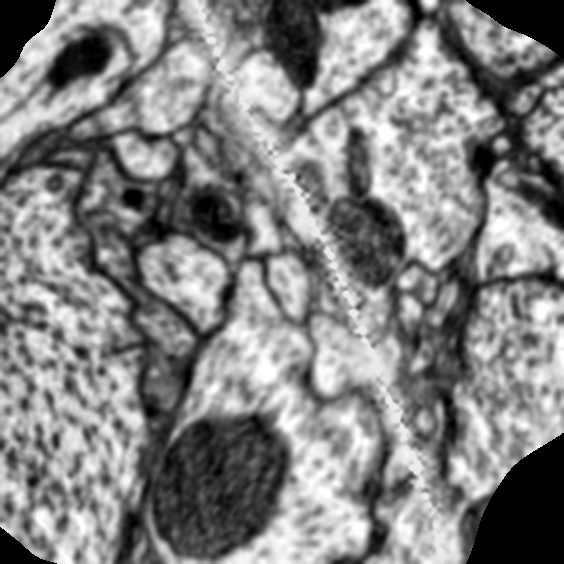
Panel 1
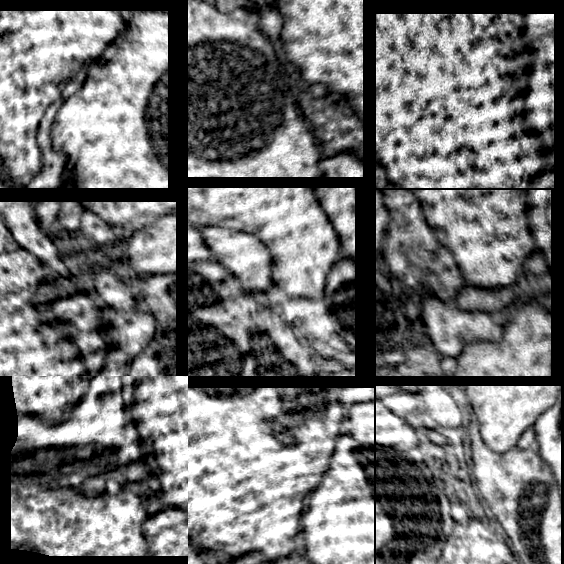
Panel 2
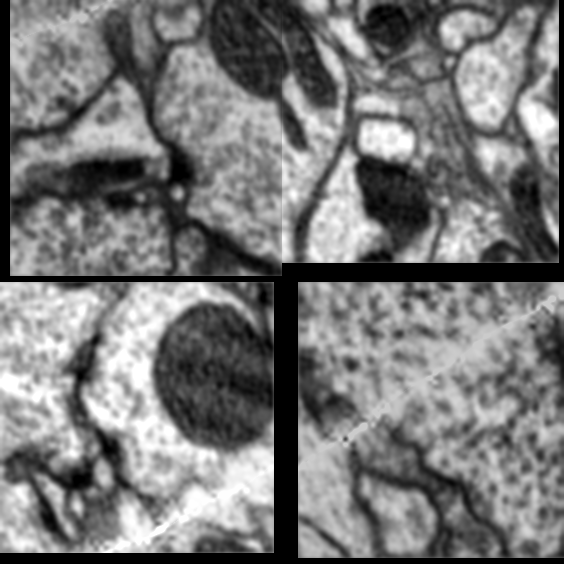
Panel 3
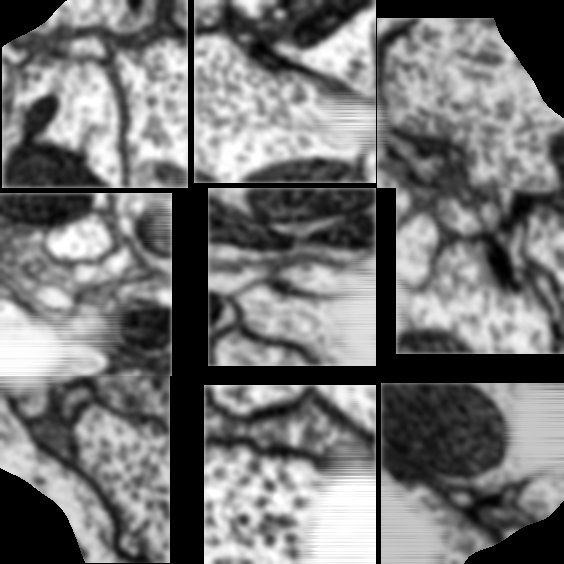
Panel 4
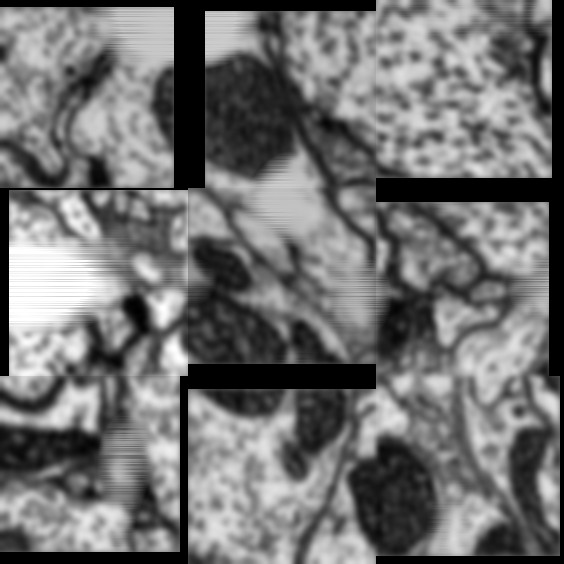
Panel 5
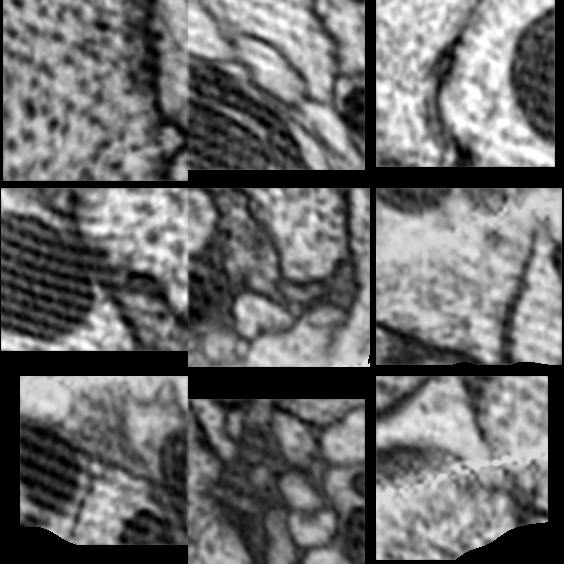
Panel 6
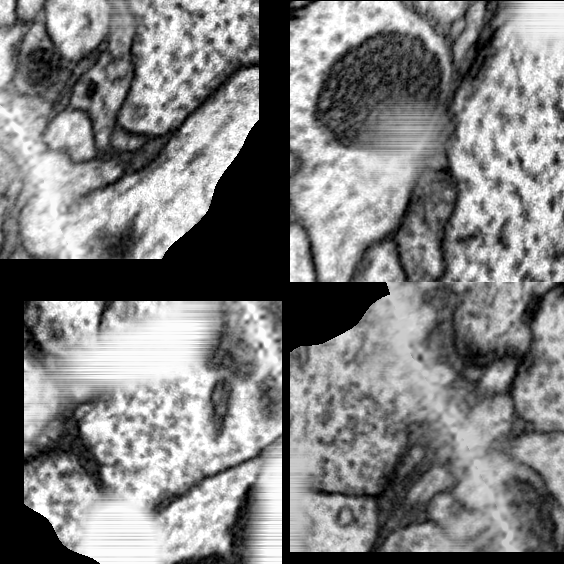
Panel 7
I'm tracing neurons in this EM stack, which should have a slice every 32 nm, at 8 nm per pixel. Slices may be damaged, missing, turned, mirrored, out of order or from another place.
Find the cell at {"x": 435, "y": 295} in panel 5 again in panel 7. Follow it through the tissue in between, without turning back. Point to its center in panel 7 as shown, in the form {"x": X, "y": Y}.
{"x": 72, "y": 131}

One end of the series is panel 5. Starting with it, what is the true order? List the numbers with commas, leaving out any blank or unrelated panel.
5, 2, 4, 6, 3, 1, 7

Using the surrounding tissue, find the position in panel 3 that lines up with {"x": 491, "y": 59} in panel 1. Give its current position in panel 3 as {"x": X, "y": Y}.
{"x": 237, "y": 271}

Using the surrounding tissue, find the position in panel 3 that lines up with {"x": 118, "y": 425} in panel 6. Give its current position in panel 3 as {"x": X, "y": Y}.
{"x": 464, "y": 158}

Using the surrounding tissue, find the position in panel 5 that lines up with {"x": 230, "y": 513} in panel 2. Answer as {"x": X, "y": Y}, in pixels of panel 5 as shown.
{"x": 239, "y": 547}

